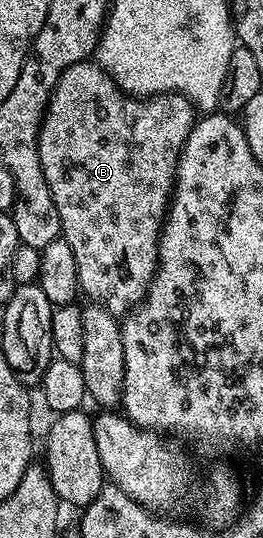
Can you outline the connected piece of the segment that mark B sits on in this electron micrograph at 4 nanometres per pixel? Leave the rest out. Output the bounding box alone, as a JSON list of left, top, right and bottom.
[39,60,197,316]

